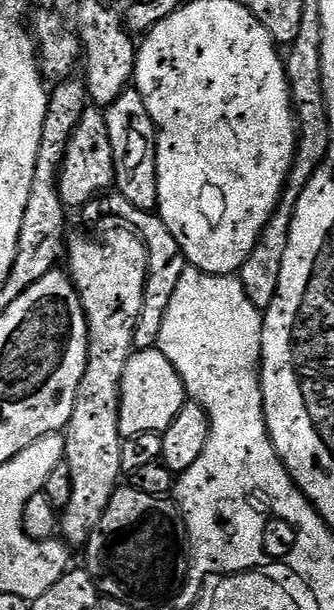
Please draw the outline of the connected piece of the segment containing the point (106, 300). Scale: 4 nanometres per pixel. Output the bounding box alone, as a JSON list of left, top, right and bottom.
[58,228,148,547]

